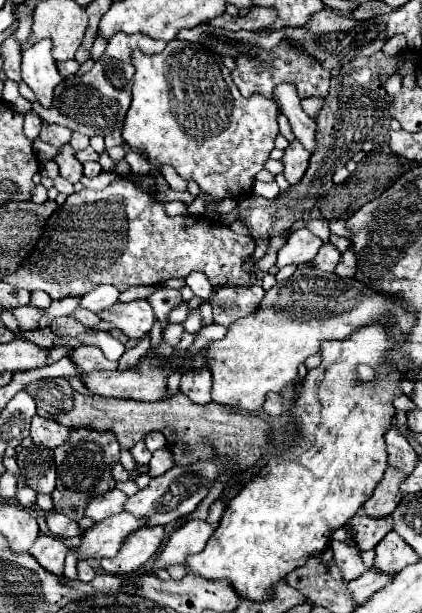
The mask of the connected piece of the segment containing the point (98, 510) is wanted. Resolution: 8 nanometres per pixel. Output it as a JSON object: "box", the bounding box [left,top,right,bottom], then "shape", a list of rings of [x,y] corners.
{"box":[85,489,127,521],"shape":[[[111,489],[101,497],[93,497],[93,501],[85,507],[85,517],[93,521],[103,521],[115,513],[121,513],[121,503],[127,501],[127,495],[119,489]]]}

